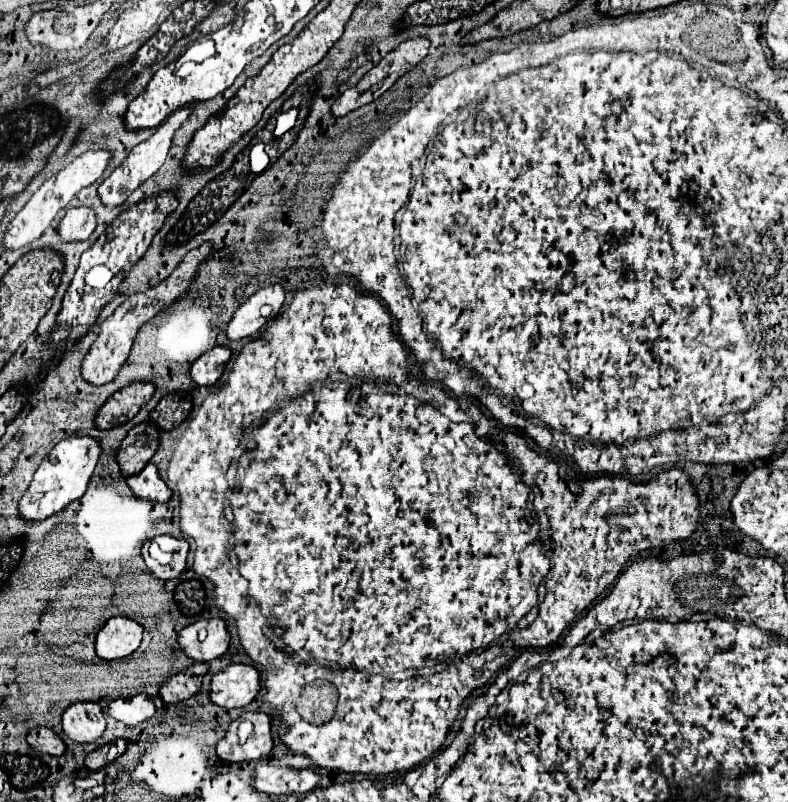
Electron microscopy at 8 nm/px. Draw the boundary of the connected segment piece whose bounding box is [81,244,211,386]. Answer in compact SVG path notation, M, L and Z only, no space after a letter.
M203 244L199 246L197 250L191 250L183 260L181 264L175 268L175 272L163 280L159 286L151 288L149 292L143 292L143 294L133 294L129 296L103 324L101 324L101 330L99 330L99 336L97 340L93 342L93 346L89 348L87 356L83 358L83 364L81 364L81 374L83 378L89 382L89 384L95 384L95 386L101 386L101 384L107 384L111 380L115 380L119 368L123 368L127 356L129 356L129 350L131 350L131 344L139 332L139 328L151 320L157 312L161 312L165 306L173 304L181 294L185 294L187 286L193 282L195 274L197 274L197 268L199 264L207 258L207 254L211 252L211 244Z

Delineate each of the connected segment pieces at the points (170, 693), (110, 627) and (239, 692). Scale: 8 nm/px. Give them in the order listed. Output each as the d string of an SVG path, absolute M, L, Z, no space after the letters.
M191 666L187 670L177 672L171 676L159 690L159 696L163 702L181 702L197 694L201 686L201 678L207 672L207 666Z
M115 616L105 622L105 626L97 632L95 652L103 660L125 658L135 652L141 644L143 626L131 618Z
M231 664L211 678L211 702L221 708L243 708L259 692L259 672L249 664Z

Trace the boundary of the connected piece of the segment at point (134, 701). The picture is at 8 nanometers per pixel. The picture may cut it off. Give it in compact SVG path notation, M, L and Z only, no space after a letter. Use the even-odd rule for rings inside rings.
M135 694L131 698L119 698L119 700L111 700L105 706L105 714L109 714L111 718L123 722L125 726L137 726L145 720L149 720L155 714L155 704L147 694Z

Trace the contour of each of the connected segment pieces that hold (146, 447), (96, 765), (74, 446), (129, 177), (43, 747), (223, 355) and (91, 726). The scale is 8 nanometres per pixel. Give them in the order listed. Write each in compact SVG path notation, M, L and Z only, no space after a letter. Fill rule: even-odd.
M139 424L121 442L117 450L117 464L125 478L139 474L157 452L157 444L145 444L151 434L155 434L151 424Z
M117 738L117 740L113 740L113 742L109 742L109 744L93 750L93 752L85 758L85 766L87 766L89 770L101 770L101 768L105 768L109 762L113 762L117 756L121 756L121 754L127 750L127 746L129 746L129 742L127 742L125 738Z
M71 436L67 440L61 440L41 462L41 466L37 468L33 482L29 484L29 488L25 490L25 494L19 500L19 518L23 518L25 522L41 522L57 512L61 512L63 508L67 508L67 504L71 504L73 500L81 498L87 490L89 478L93 474L93 468L99 460L101 448L99 442L89 438L89 436Z
M183 106L181 110L177 110L175 114L171 114L171 116L161 124L161 128L159 128L147 142L141 142L139 146L135 146L135 148L129 152L129 156L125 158L125 162L123 162L119 168L115 168L115 170L111 172L111 176L105 178L105 182L99 186L99 196L101 196L101 202L103 202L103 204L113 206L113 208L119 206L119 204L123 204L123 202L127 200L127 196L129 196L135 188L139 188L149 176L153 176L153 174L163 166L163 162L165 162L165 158L167 158L167 152L169 152L169 146L171 146L171 140L173 140L173 132L181 126L183 120L187 120L187 116L193 112L193 108L195 108L195 106Z
M37 728L35 734L27 736L29 746L37 748L43 754L51 754L51 756L61 756L65 752L65 744L63 740L49 728Z
M215 346L213 350L205 352L201 358L195 360L195 364L189 370L189 376L199 386L213 386L219 376L225 370L225 364L229 362L231 350L227 346Z
M75 702L61 716L63 732L75 742L93 742L105 732L105 716L95 702ZM93 714L93 720L89 718Z

